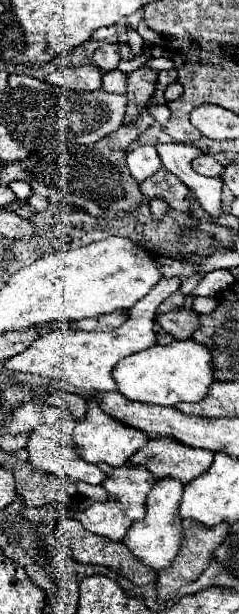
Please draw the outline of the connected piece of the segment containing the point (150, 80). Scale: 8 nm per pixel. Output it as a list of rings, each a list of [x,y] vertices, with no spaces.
[[[139,68],[131,74],[127,74],[127,100],[129,100],[129,104],[127,104],[125,122],[137,118],[143,104],[153,96],[157,74],[159,72],[153,68]]]

